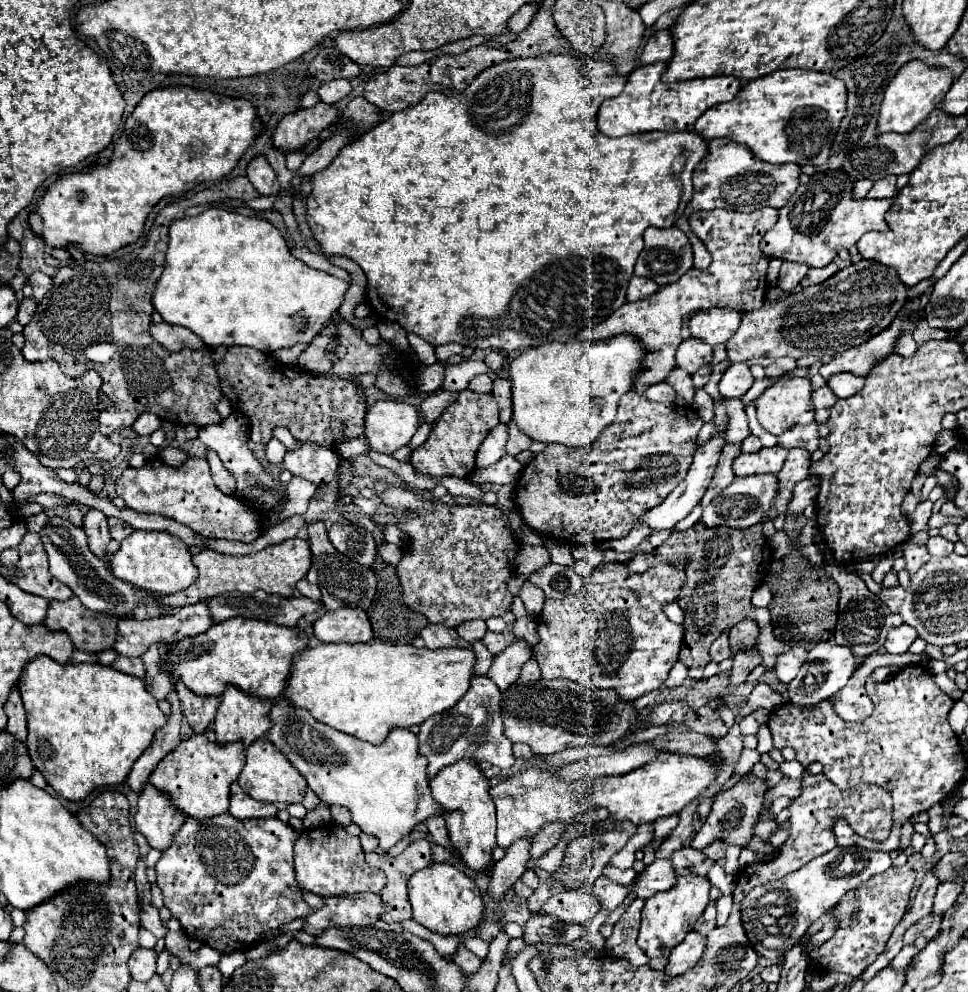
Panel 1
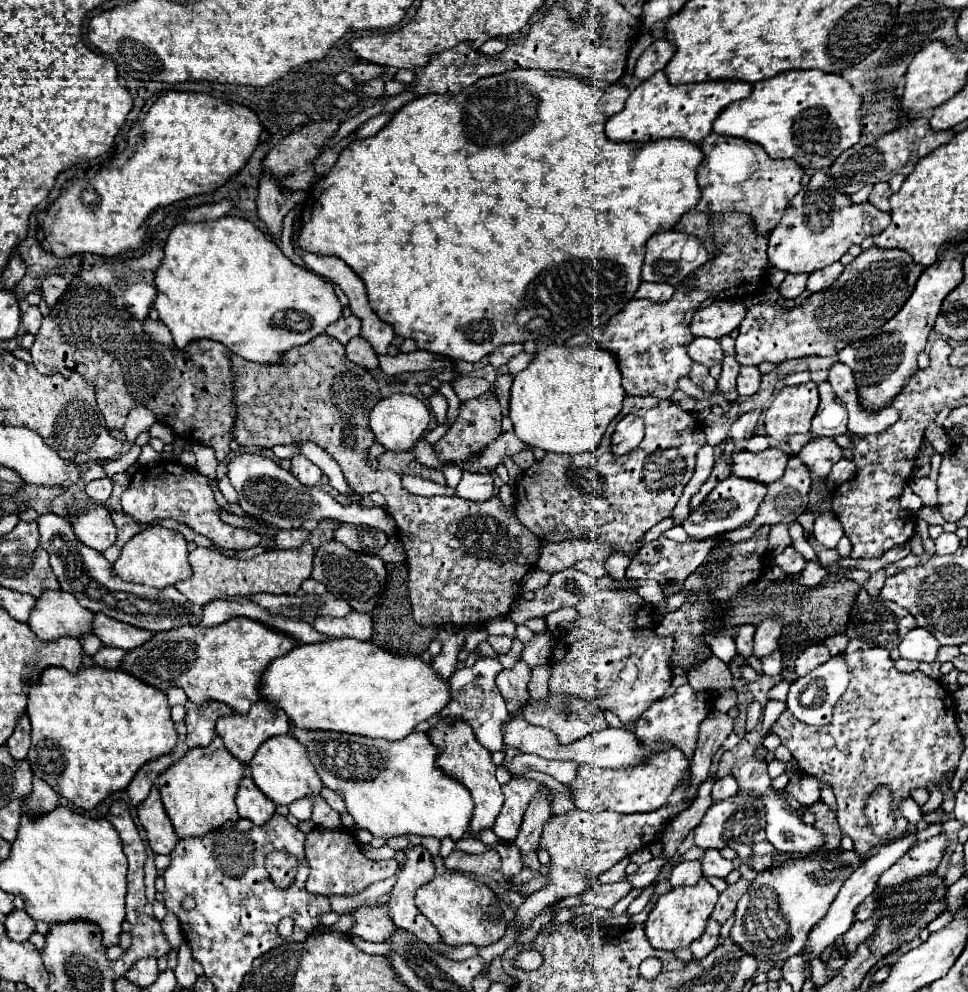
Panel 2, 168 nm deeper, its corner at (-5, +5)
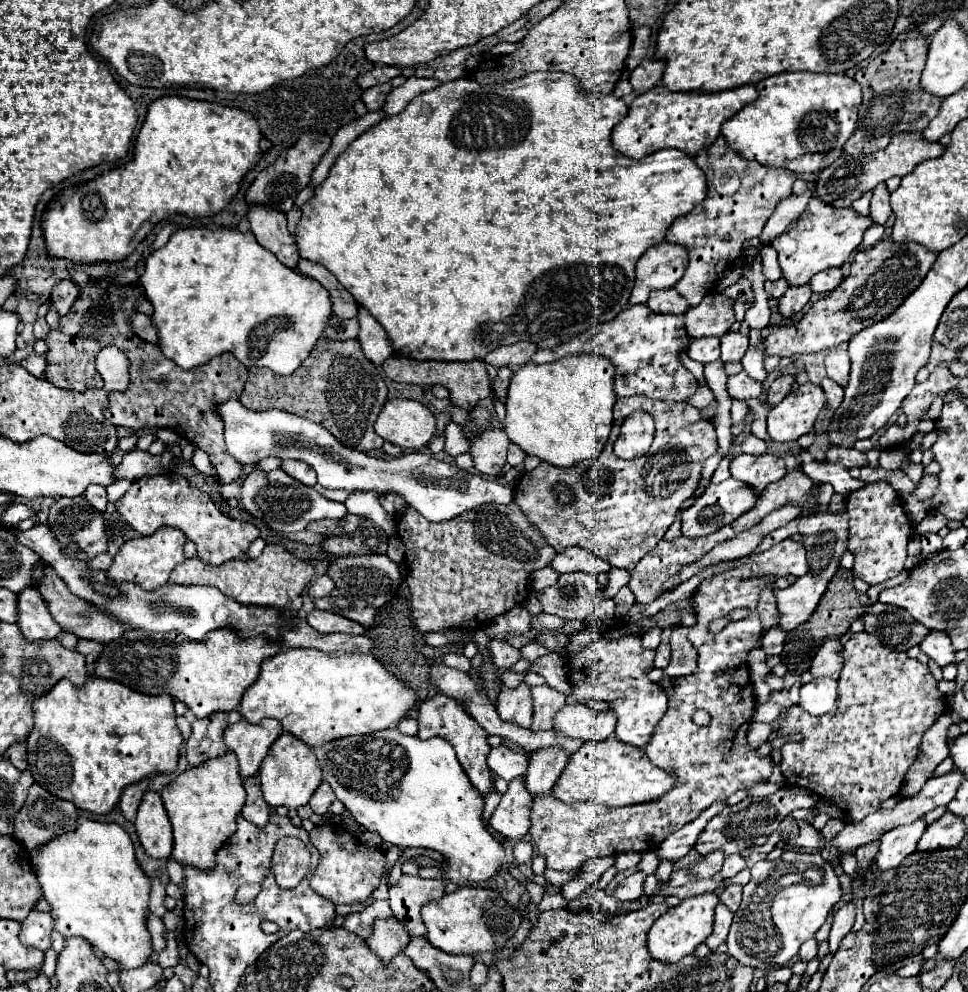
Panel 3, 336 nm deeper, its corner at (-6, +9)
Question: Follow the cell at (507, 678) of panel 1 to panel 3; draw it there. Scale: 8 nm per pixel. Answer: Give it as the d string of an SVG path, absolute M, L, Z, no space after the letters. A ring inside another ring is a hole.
M520 683L516 689L502 687L502 693L498 697L496 711L502 721L516 723L522 729L530 729L532 725L532 697L530 687L526 683Z

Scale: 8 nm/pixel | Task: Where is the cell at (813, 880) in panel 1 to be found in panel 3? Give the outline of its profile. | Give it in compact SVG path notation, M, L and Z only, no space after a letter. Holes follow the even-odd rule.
M784 851L776 861L758 861L752 867L752 879L744 885L744 899L734 913L728 935L728 955L752 969L764 969L788 963L800 945L814 937L828 917L828 911L842 899L840 881L818 851Z

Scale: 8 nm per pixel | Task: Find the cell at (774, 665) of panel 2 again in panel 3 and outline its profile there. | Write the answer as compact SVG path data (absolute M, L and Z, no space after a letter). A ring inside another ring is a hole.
M772 627L772 629L768 629L768 633L764 635L764 639L762 639L762 649L764 649L764 653L770 657L770 655L778 655L780 651L782 651L782 647L784 647L784 631L780 629L780 627Z

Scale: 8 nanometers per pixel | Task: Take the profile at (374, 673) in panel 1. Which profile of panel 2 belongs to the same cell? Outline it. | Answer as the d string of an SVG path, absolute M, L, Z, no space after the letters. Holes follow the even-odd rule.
M341 637L327 639L323 643L305 643L295 647L281 659L275 659L271 667L267 667L261 681L261 695L267 701L277 703L277 707L281 707L291 723L297 727L399 741L405 739L405 735L409 735L417 723L439 715L439 711L451 699L451 687L449 679L437 675L431 659L425 661L421 655L397 655L381 649L371 641Z

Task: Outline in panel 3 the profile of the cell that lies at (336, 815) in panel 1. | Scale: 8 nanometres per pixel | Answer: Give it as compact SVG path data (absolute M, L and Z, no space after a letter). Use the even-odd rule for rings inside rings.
M322 781L322 783L320 783L320 787L316 789L316 793L312 795L312 799L308 801L308 805L310 805L310 809L312 809L314 813L324 815L324 813L328 811L330 803L332 803L334 799L336 799L336 795L334 795L332 787L330 787L326 781Z

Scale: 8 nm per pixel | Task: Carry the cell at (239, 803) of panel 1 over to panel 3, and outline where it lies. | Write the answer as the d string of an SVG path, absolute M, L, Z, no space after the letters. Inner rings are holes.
M254 775L250 779L244 779L244 789L246 789L246 805L242 809L242 817L254 823L256 827L266 825L270 817L270 805L262 799L260 777Z

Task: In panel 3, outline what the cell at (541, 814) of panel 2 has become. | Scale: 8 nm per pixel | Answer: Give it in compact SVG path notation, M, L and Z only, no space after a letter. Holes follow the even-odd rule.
M542 747L530 755L526 771L526 789L532 795L552 793L562 769L566 767L568 753L562 747Z

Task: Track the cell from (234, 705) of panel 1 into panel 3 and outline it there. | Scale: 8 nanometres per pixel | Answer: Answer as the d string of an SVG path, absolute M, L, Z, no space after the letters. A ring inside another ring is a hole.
M242 719L224 731L224 743L228 751L238 757L242 779L258 773L262 759L268 755L270 745L278 739L278 735L282 735L282 725L274 719L264 719L258 725Z

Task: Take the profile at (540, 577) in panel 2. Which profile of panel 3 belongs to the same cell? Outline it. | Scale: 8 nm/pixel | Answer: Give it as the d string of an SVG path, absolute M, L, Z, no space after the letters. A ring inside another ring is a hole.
M546 567L546 569L540 569L540 571L534 571L534 575L530 575L530 585L532 589L540 591L544 587L550 587L558 581L558 573L552 569L552 567Z

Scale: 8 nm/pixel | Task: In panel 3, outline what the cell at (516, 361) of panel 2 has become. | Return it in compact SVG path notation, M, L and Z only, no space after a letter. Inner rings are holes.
M632 305L618 319L610 323L602 323L576 335L566 345L556 349L538 349L534 355L534 363L550 363L558 361L568 355L598 355L612 361L614 373L614 393L618 397L632 397L632 395L646 395L650 399L660 401L688 401L690 395L698 389L698 381L688 369L680 363L680 349L688 333L684 329L684 315L658 315L652 313L646 305Z

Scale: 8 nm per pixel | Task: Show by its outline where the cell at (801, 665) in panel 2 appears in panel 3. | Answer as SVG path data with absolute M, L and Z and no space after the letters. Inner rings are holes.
M826 639L812 661L812 667L810 667L812 677L836 677L844 665L842 651L844 647L840 639Z

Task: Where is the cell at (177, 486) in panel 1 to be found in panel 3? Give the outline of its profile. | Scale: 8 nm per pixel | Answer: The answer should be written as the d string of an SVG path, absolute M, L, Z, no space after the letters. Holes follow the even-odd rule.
M164 473L156 477L142 477L130 485L126 495L114 503L116 511L126 523L142 537L156 533L160 527L176 527L186 539L196 543L198 559L208 565L222 565L232 559L240 559L248 545L260 535L254 523L242 523L226 517L206 495L200 495L188 487L188 481L176 473Z

